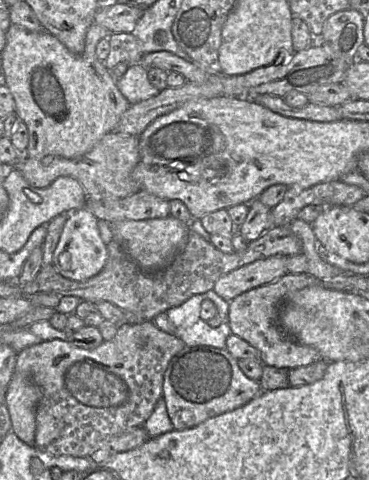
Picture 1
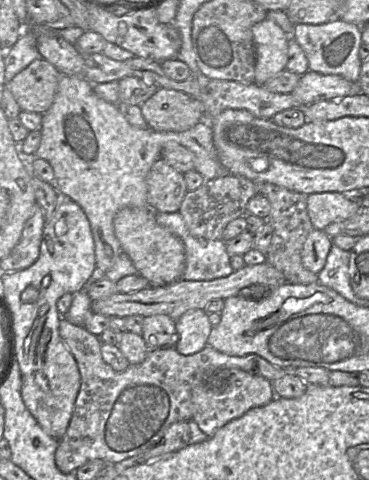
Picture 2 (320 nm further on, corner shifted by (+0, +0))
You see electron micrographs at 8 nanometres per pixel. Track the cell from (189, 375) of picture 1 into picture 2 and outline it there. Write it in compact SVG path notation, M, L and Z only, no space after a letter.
M209 368L199 373L192 386L193 420L211 437L231 420L275 398L272 382L263 376L237 368Z

